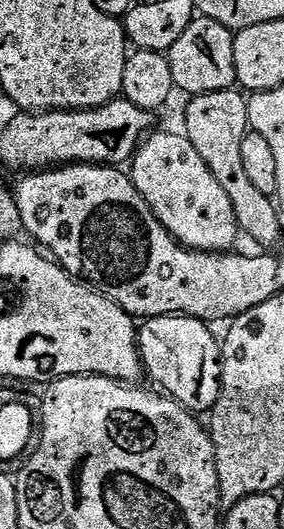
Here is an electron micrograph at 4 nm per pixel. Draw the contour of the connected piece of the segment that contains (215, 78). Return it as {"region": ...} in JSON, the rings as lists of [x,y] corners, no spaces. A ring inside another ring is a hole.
{"region":[[[194,17],[184,36],[180,36],[180,40],[176,40],[168,52],[175,87],[179,91],[183,90],[186,96],[235,89],[238,77],[234,59],[234,35],[235,31],[216,20]]]}

